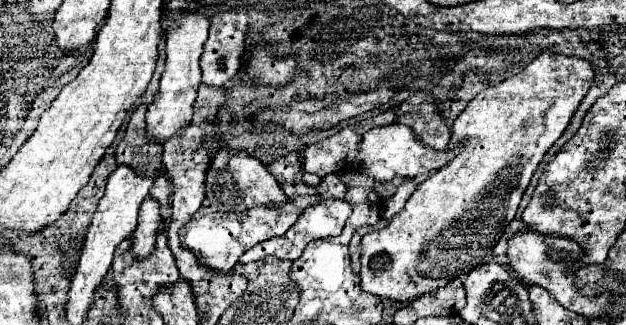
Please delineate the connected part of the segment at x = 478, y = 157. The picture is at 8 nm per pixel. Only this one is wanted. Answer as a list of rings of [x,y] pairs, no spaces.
[[[544,49],[530,65],[524,67],[522,73],[480,91],[452,125],[450,145],[464,143],[464,151],[456,155],[446,167],[438,169],[424,183],[420,183],[412,197],[406,201],[404,209],[396,213],[382,231],[374,231],[362,237],[362,291],[382,299],[408,303],[410,299],[444,287],[458,275],[464,275],[472,267],[488,261],[492,253],[474,253],[474,249],[482,247],[492,251],[500,241],[504,229],[510,225],[518,211],[520,199],[530,185],[536,167],[540,165],[546,151],[554,145],[554,141],[560,139],[560,135],[570,125],[570,119],[588,93],[594,75],[596,69],[588,59],[566,57]]]

